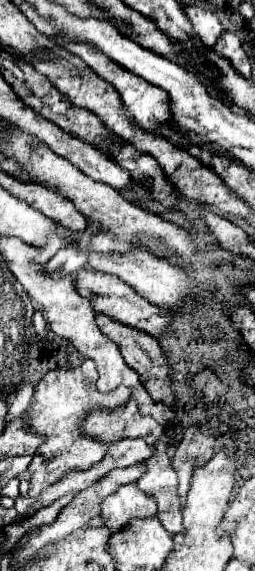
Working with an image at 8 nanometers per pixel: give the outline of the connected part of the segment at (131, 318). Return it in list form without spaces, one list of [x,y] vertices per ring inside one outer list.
[[[79,270],[77,278],[75,278],[75,290],[83,296],[89,298],[89,302],[93,304],[93,308],[97,312],[103,312],[127,326],[139,328],[147,334],[151,334],[153,338],[159,338],[165,332],[165,324],[169,320],[169,316],[161,314],[159,308],[155,308],[149,300],[145,300],[143,296],[139,296],[131,286],[127,286],[125,282],[121,282],[117,276],[109,276],[103,272],[93,272],[93,270]]]

